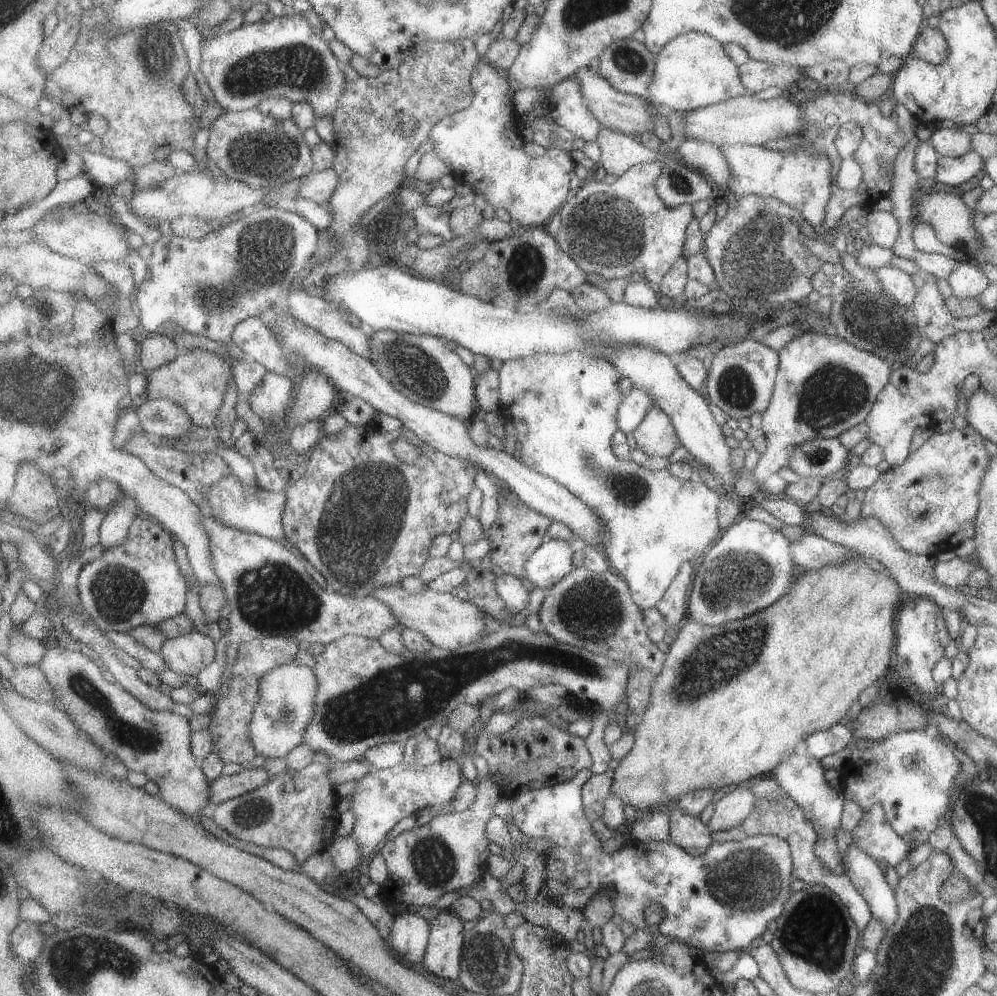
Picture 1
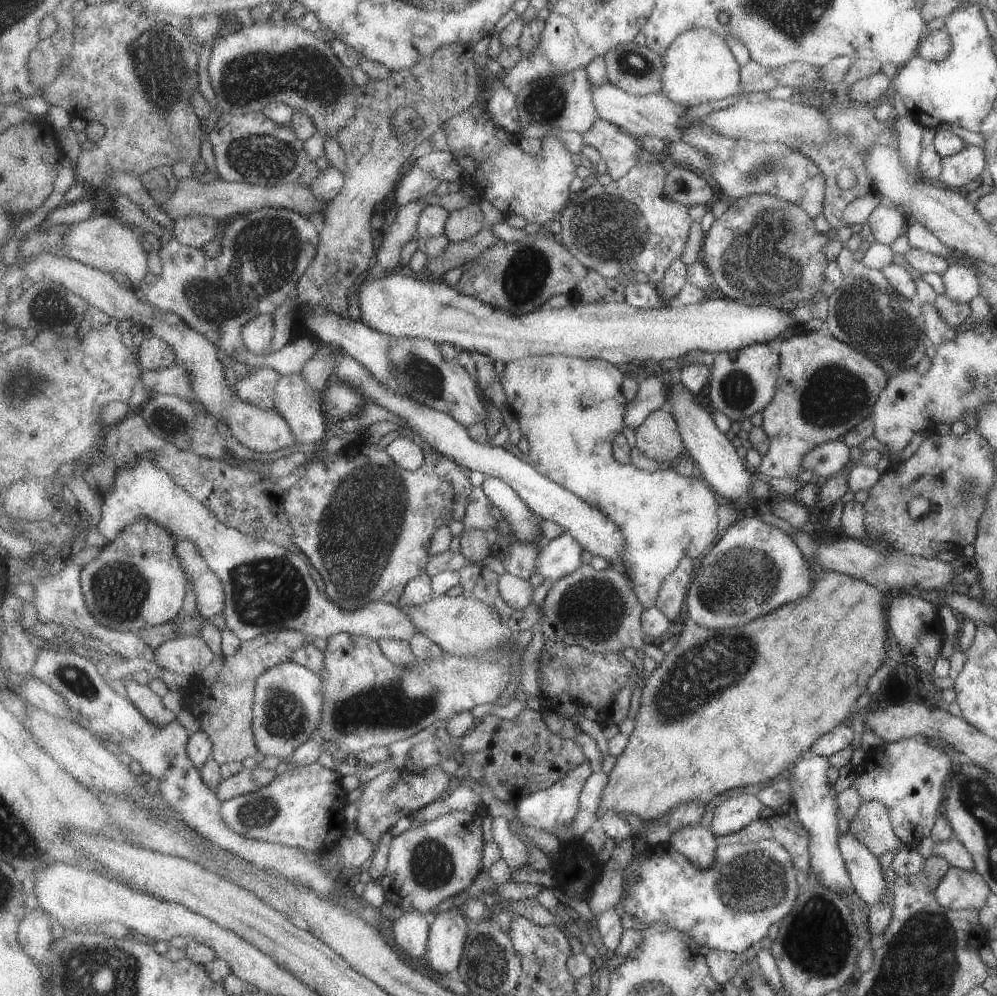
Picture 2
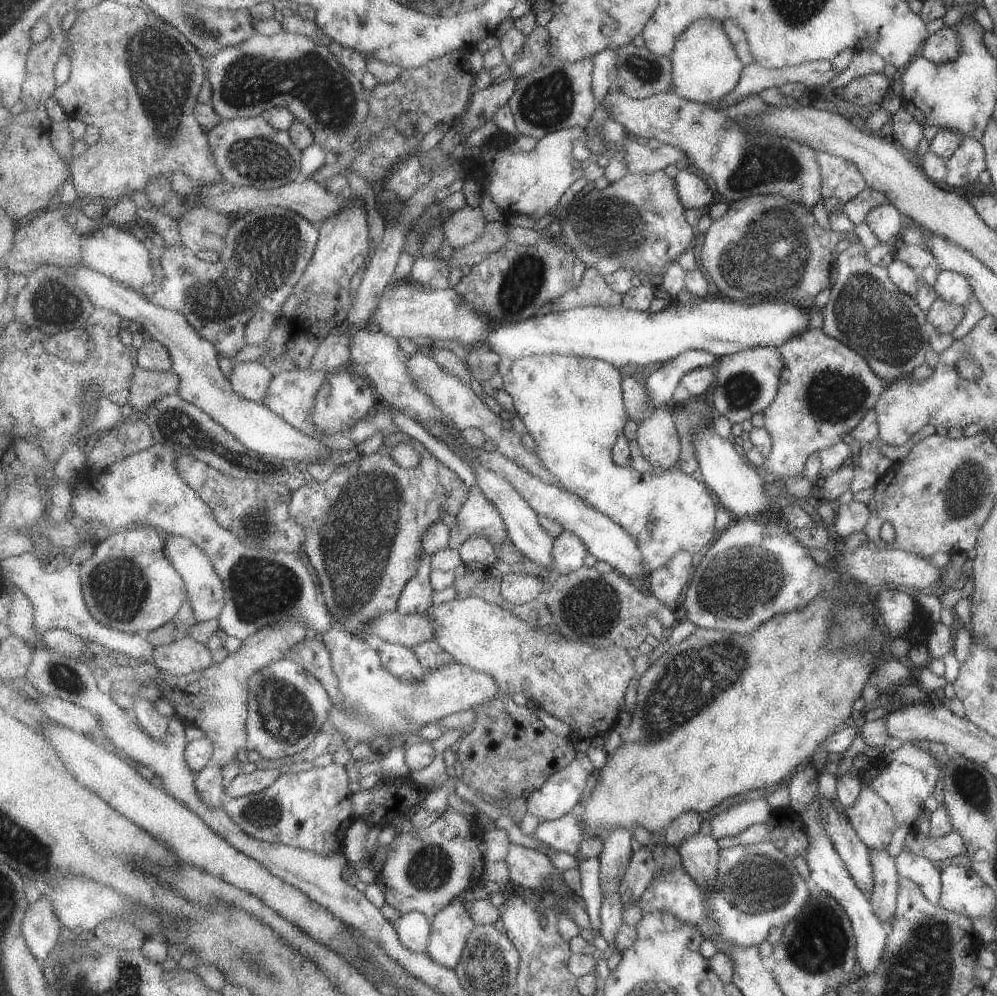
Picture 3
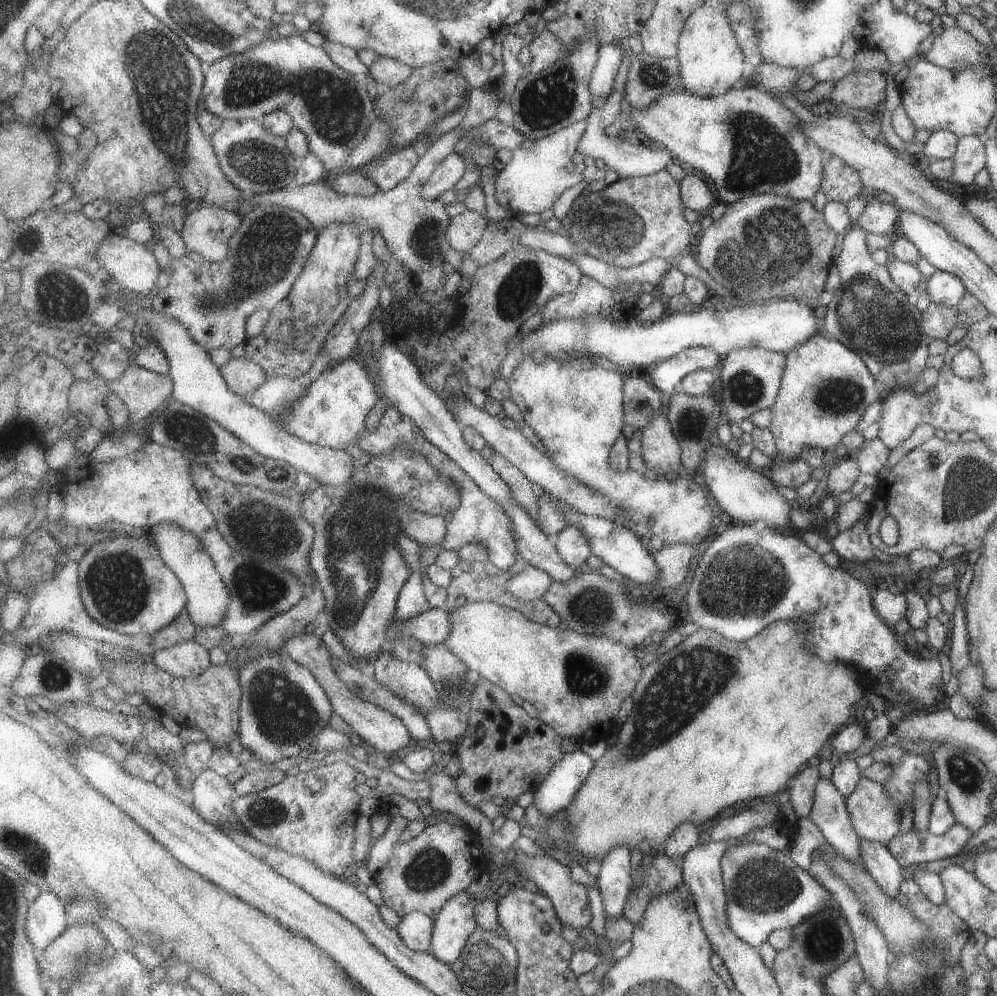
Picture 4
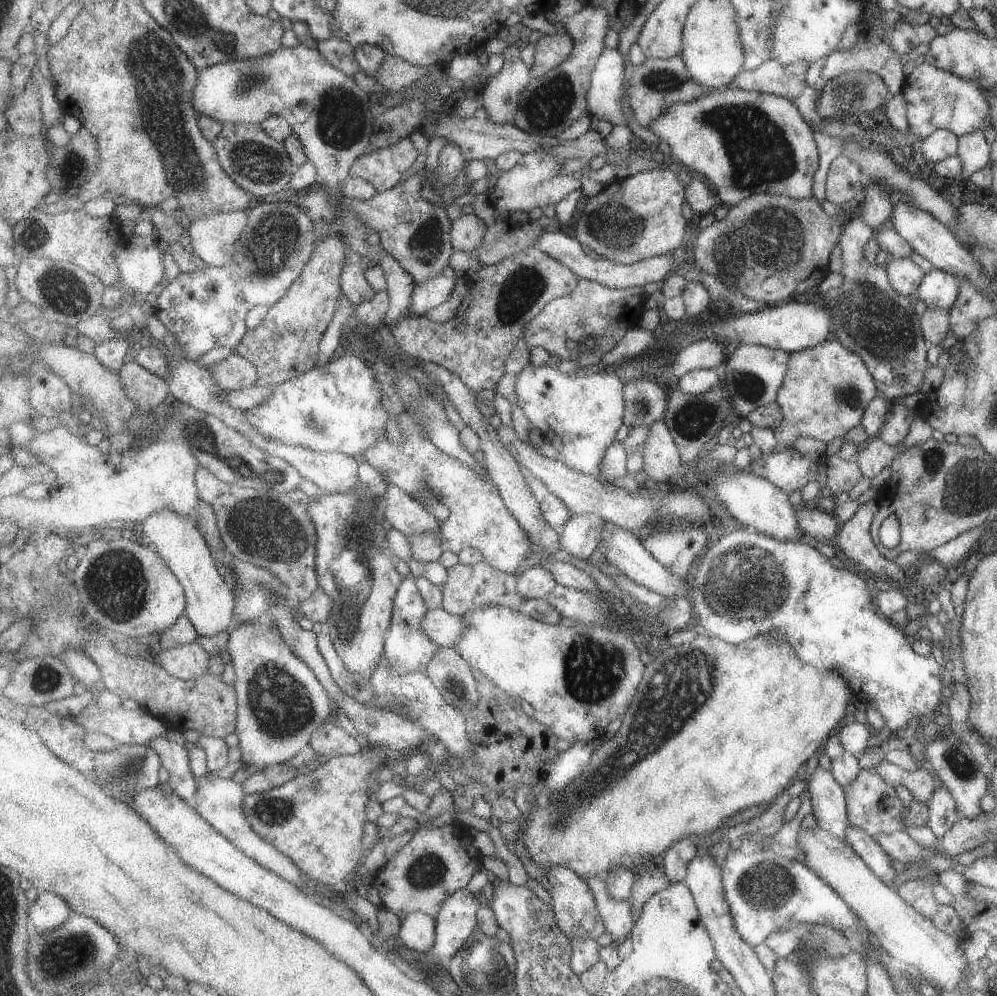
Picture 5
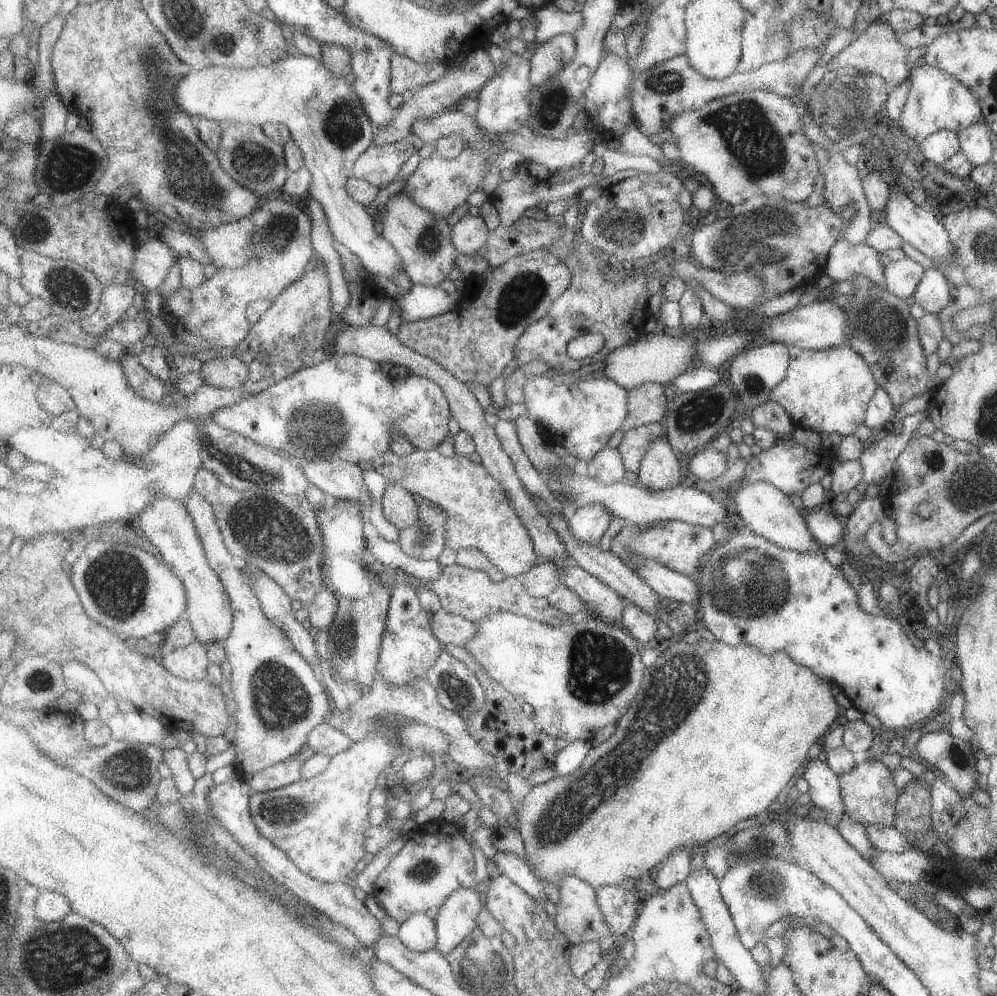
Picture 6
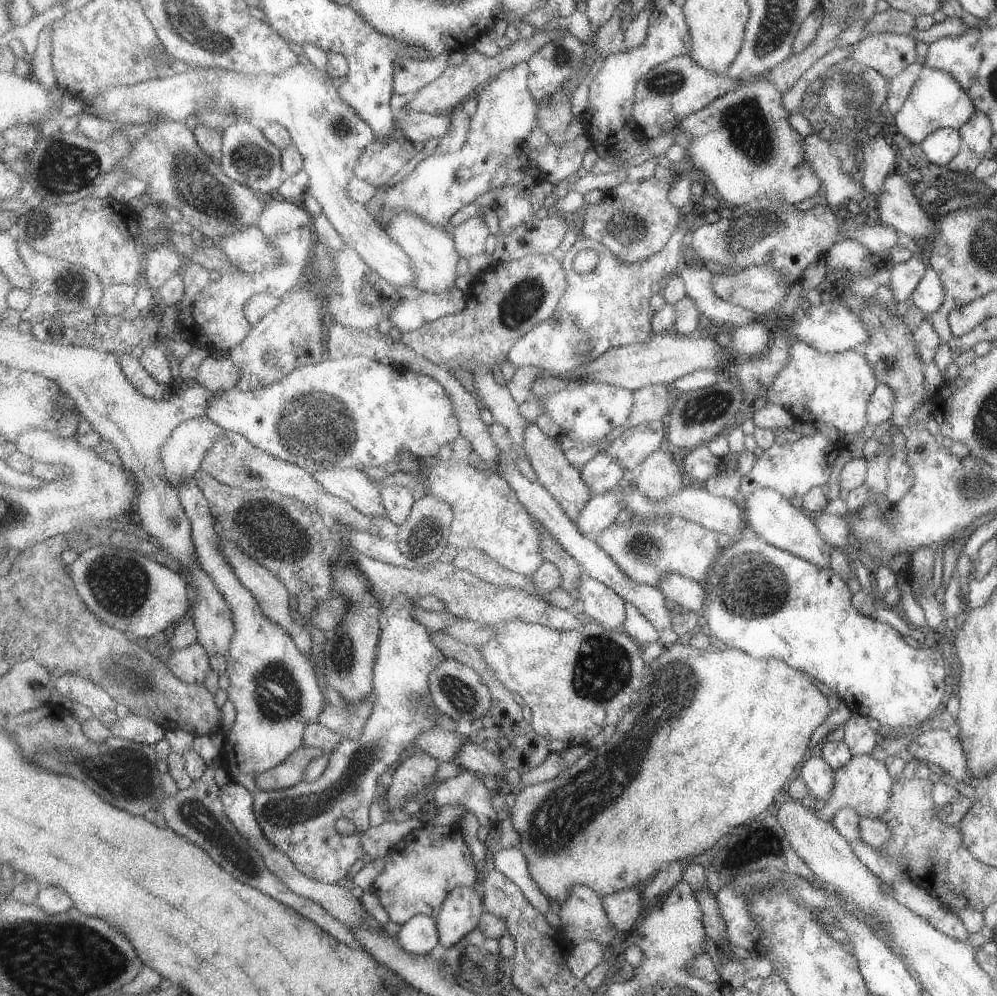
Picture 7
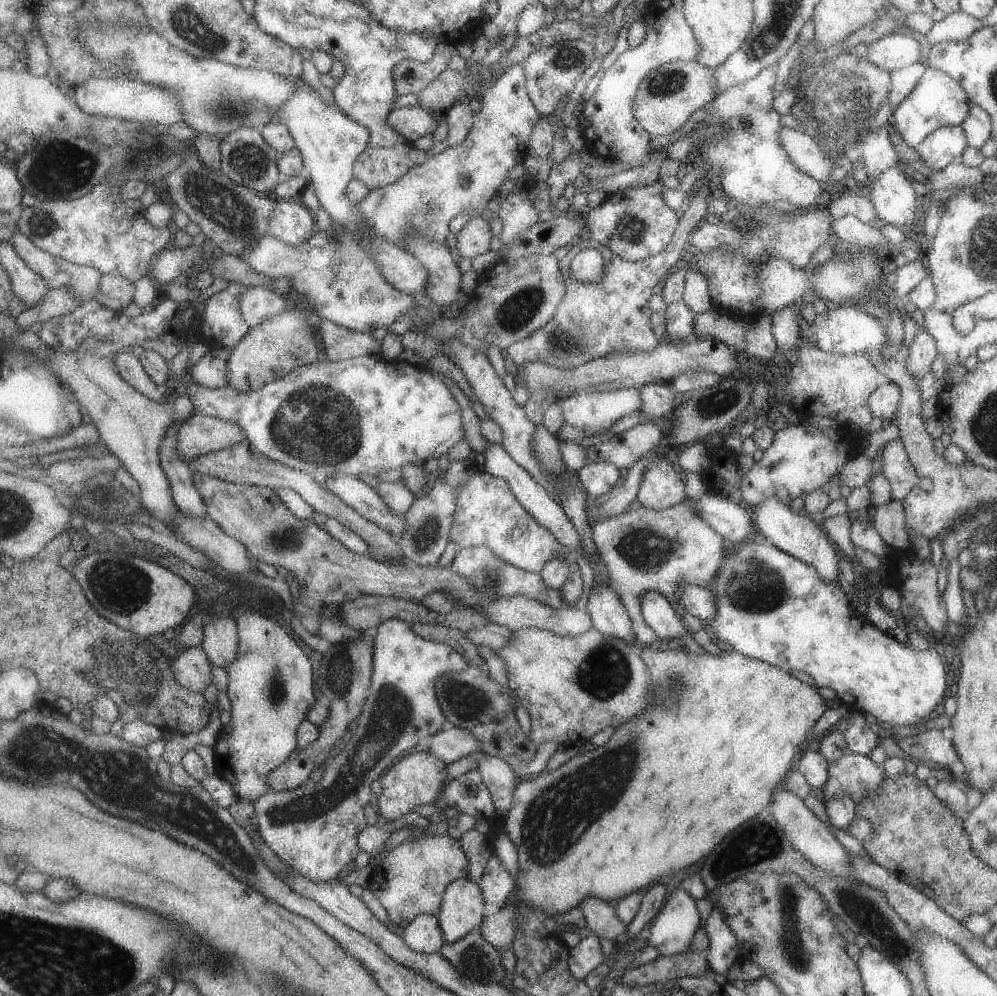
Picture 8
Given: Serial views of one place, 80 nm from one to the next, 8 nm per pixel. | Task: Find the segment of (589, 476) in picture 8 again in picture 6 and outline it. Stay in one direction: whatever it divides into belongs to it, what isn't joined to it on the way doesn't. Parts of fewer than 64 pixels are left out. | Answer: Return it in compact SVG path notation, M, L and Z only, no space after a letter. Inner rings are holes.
M605 447L587 466L587 474L604 485L624 481L627 474L623 457L618 448Z

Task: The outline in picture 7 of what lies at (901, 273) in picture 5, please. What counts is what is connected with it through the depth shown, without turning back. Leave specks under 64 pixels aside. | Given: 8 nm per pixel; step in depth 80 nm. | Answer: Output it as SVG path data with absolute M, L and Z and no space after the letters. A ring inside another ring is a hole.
M910 257L901 263L885 265L889 269L889 290L892 297L900 306L911 291L917 286L918 280L923 276L926 265L919 257Z

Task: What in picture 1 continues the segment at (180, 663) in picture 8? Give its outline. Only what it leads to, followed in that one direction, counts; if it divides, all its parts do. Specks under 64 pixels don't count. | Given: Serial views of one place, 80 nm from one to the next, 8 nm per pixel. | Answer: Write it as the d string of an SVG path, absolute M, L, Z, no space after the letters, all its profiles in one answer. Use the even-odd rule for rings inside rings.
M193 630L180 637L168 638L159 653L171 670L185 677L197 676L216 660L216 644L210 636Z

